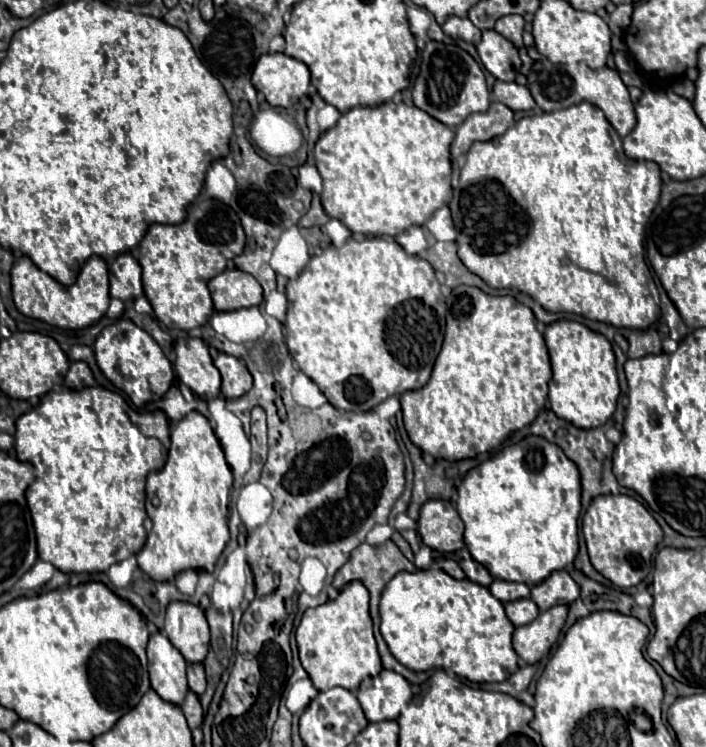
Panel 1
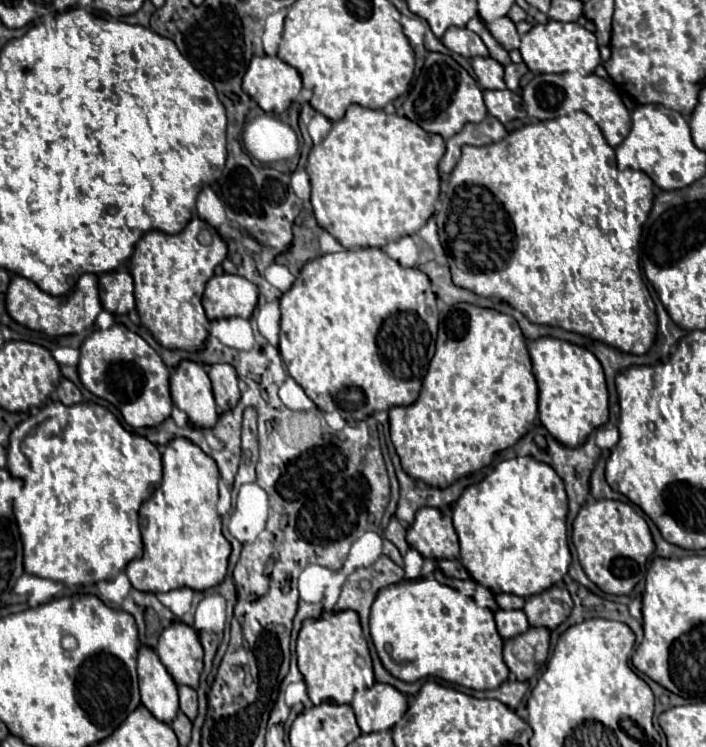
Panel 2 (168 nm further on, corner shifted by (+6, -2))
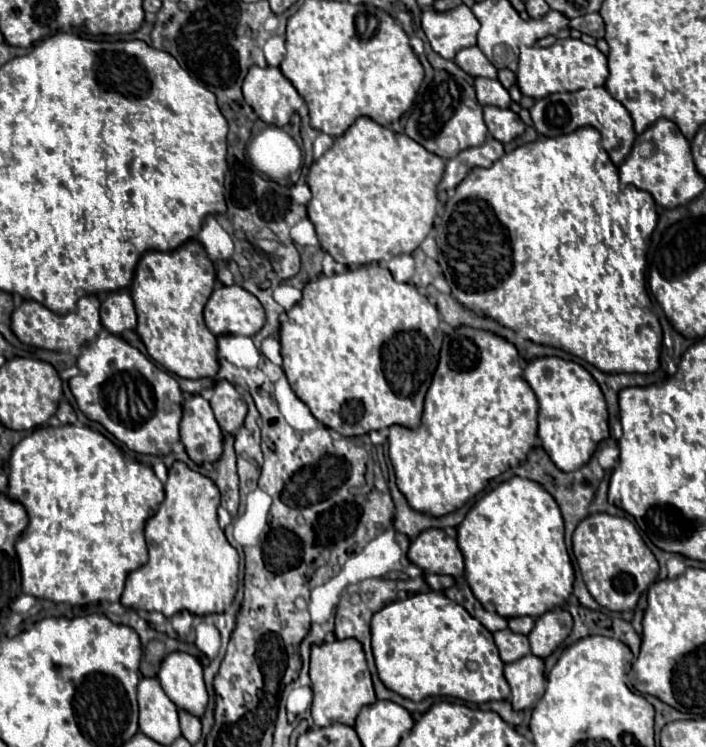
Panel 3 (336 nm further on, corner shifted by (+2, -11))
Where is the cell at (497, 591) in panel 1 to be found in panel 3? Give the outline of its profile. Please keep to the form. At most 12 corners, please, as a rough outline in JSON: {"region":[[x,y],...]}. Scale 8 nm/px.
{"region":[[533,617],[509,619],[509,629],[529,635],[535,623]]}

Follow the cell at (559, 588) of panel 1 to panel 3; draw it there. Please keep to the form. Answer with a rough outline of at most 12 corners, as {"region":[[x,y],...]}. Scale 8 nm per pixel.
{"region":[[563,609],[537,617],[527,635],[531,653],[547,659],[571,633],[573,619]]}

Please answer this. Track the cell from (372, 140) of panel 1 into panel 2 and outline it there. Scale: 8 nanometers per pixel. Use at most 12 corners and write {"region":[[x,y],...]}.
{"region":[[357,104],[309,152],[317,224],[385,248],[435,212],[445,140]]}

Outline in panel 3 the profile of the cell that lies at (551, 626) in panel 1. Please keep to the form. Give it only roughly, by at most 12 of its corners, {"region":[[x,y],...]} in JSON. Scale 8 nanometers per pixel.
{"region":[[527,655],[505,665],[515,711],[545,693],[543,659]]}

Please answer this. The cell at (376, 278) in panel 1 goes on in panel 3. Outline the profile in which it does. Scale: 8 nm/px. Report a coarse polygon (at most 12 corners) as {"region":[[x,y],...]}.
{"region":[[371,263],[319,275],[283,371],[343,437],[415,429],[439,311]]}

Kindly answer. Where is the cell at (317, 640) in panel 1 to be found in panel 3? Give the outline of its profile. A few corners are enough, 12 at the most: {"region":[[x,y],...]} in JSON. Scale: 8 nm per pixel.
{"region":[[361,643],[313,647],[311,717],[353,727],[377,701]]}

